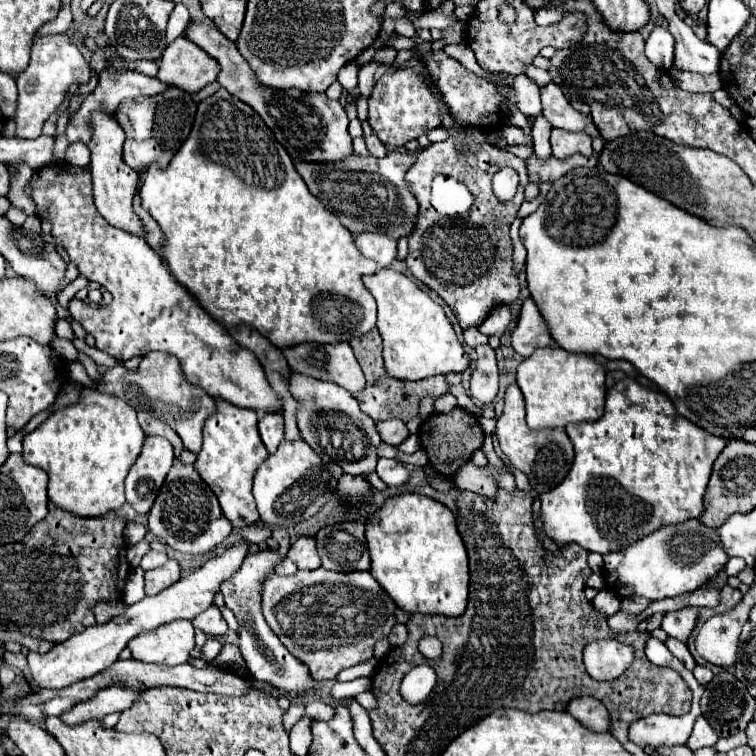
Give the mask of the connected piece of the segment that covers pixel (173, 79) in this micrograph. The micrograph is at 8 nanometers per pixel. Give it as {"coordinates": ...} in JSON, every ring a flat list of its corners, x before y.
{"coordinates":[[184,36,168,44,158,66,160,82,182,88,190,94,196,94,206,84,214,82,220,72,220,64]]}

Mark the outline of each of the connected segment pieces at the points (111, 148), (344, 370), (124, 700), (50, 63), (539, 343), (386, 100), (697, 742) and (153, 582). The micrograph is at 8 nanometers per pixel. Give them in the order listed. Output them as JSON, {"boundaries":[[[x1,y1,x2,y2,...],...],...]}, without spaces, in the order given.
{"boundaries":[[[96,110,90,116,90,126,92,126,92,136,88,142,92,162,90,162,90,172,92,172,92,182,94,182,94,200,98,212,104,216,104,220,116,228,122,228,130,234,144,236,142,222,132,210,132,198,138,190,138,174,124,162,122,158,122,146,126,140,126,134,122,126,116,122,114,114,102,114,102,110]],[[304,342,304,344,296,344,290,348,284,348,282,354,286,356,288,366,294,372,306,374,306,376,314,376,318,380,328,380,334,382,342,388,346,388,348,392,358,392,364,386,364,372,358,364,358,360,354,358,354,352,350,348,348,342,338,342,338,344,312,344,312,342]],[[106,686,102,690,98,690,92,698,78,702,74,708,66,710,60,714,62,722,68,726,76,726,76,724,84,724,88,720,96,720,96,718,104,718,106,714,112,712,122,712,126,708,130,708,138,698,142,696,142,692,138,690,130,690,126,686]],[[66,34,44,36,34,42,30,66,16,78,18,82,18,110,14,116,16,122,16,138,38,138,42,134,42,126,48,116,60,106,66,98,70,84,86,84,90,80,90,66,84,62,80,50]],[[532,298,524,300,516,328,510,332,510,342,512,348,524,358,528,358,536,348,546,348,552,344,552,336]],[[398,68,394,74,384,74,376,82,368,98,368,106,368,122,374,134,394,150,410,140,418,140,422,134,428,134,442,124,438,96,434,94,430,82,412,68]],[[700,716,694,724,692,736,688,740,688,748,698,750,698,748,704,748,704,746,714,746,716,742,718,742,716,730,712,726,708,726,708,720,704,716]],[[168,560,164,566,148,570,144,574,144,584,146,584,146,596,154,596,162,590,166,590,168,586,172,586,174,582,180,580,180,568,176,560]]]}

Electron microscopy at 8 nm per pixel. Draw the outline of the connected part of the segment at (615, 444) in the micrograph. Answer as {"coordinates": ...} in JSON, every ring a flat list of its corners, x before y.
{"coordinates":[[624,378,608,390,606,412,600,420,568,424,566,432,574,444,576,458,564,482,540,496,544,532,558,546,580,544,598,554,622,550,660,526,700,518,714,460,726,446,722,436,714,436,678,416,664,392,642,386,632,378]]}

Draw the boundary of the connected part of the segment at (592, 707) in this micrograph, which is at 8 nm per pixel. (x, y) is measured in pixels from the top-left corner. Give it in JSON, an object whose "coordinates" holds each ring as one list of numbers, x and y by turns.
{"coordinates":[[594,696,572,698,566,708,580,724,592,732,610,732,610,716,606,706]]}

